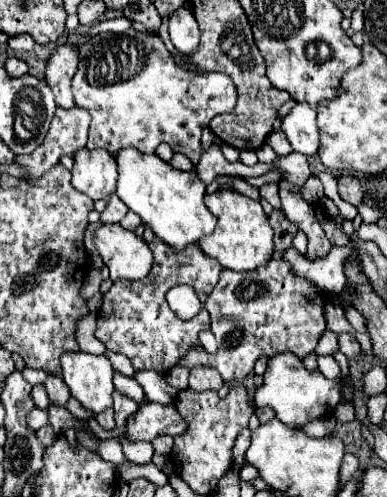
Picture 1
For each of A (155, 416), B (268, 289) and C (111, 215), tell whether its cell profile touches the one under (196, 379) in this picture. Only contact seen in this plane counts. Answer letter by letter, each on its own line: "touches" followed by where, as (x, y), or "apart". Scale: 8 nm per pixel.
A: apart
B: touches (211, 367)
C: apart

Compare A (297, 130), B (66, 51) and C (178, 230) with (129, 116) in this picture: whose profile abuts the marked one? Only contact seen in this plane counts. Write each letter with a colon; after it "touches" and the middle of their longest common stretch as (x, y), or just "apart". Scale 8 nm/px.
A: apart
B: touches (74, 75)
C: touches (136, 148)

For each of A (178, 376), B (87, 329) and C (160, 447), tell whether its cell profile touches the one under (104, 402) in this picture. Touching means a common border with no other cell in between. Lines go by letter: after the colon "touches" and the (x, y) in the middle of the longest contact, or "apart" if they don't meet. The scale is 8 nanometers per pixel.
A: apart
B: touches (91, 352)
C: apart

